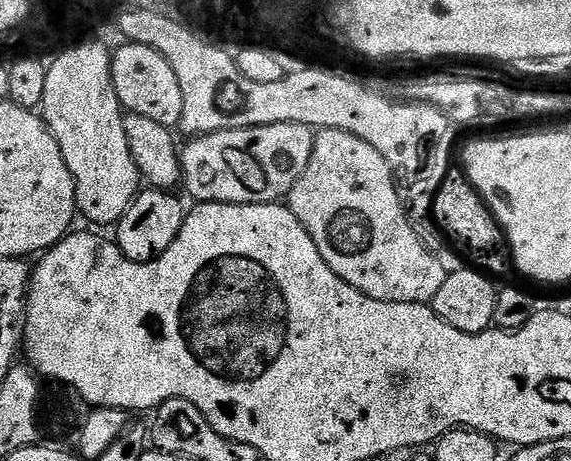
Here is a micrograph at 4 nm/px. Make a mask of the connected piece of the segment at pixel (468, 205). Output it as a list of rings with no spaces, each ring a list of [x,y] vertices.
[[[448,169],[446,176],[435,187],[435,193],[429,202],[429,213],[464,263],[470,264],[476,270],[482,270],[495,280],[505,277],[507,269],[510,271],[514,267],[515,258],[511,255],[507,236],[495,219],[493,211],[488,208],[487,201],[469,180],[466,170]]]

